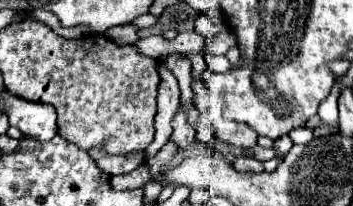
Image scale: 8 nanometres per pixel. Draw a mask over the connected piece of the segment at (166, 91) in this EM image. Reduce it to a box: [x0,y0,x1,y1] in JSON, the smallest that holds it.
[146,61,180,157]

